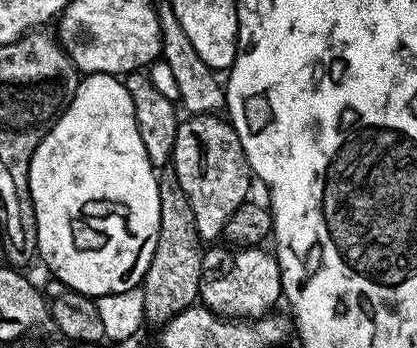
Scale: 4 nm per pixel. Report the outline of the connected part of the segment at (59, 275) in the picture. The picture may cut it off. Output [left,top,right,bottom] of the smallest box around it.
[28,74,160,300]

